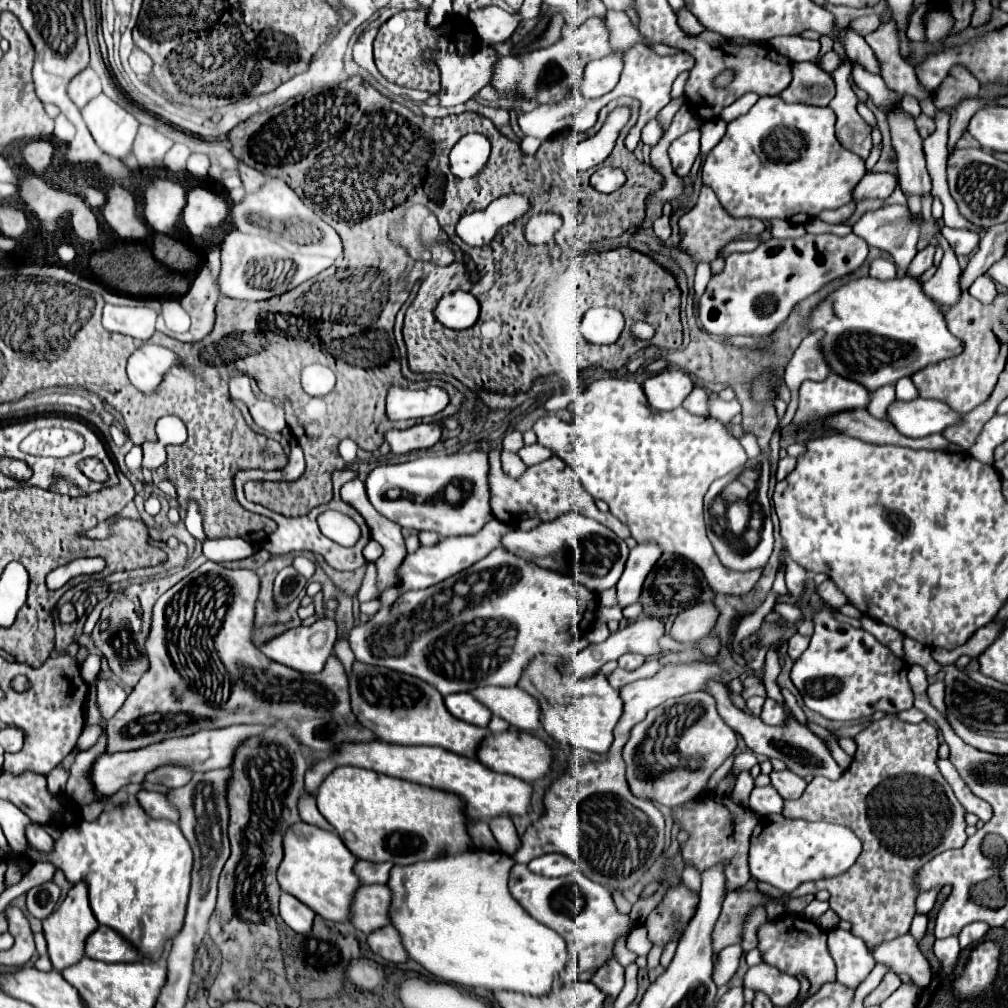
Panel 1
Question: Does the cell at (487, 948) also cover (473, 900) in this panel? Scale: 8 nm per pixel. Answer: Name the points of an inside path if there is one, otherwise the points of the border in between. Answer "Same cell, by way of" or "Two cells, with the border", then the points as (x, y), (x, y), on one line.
Same cell, by way of (479, 924)

